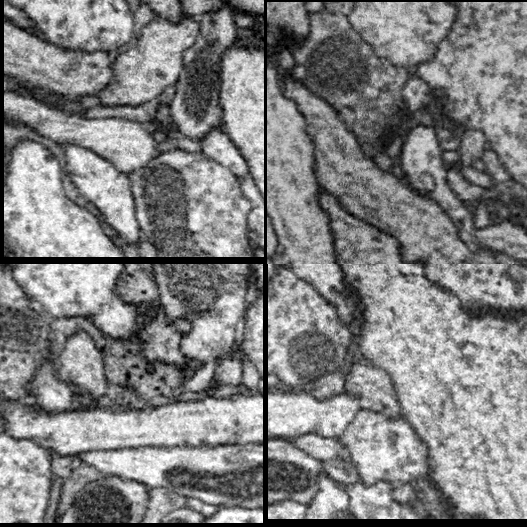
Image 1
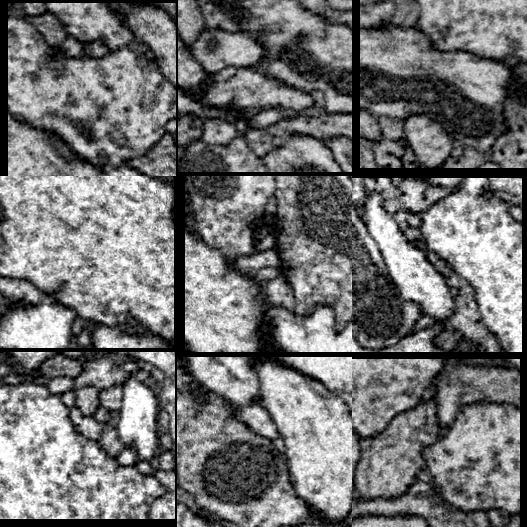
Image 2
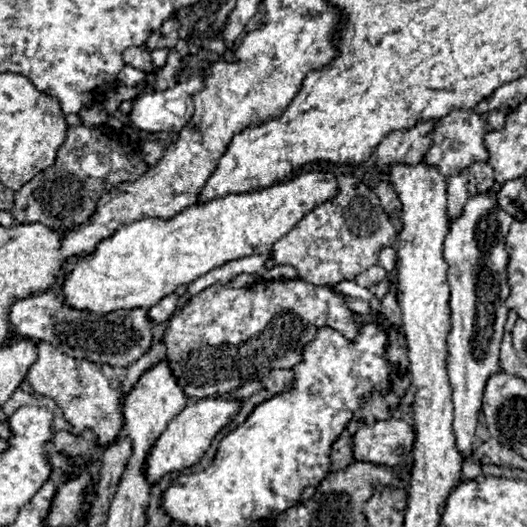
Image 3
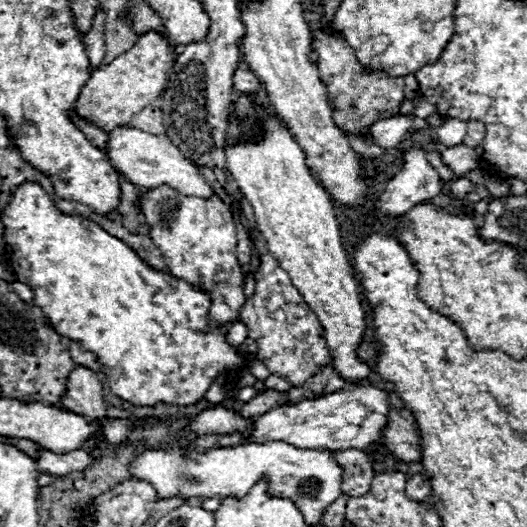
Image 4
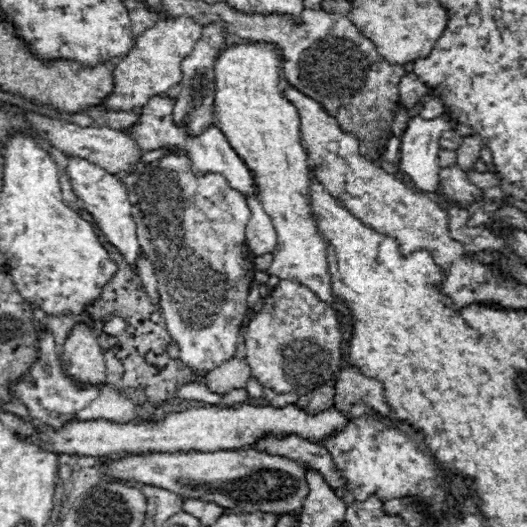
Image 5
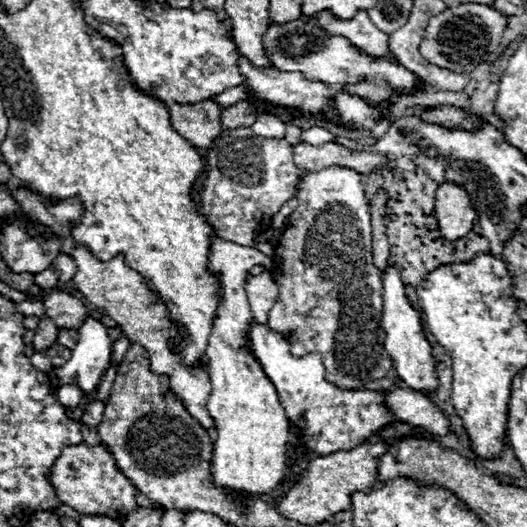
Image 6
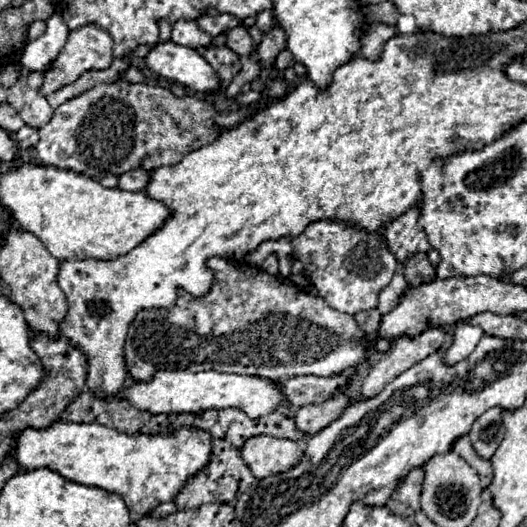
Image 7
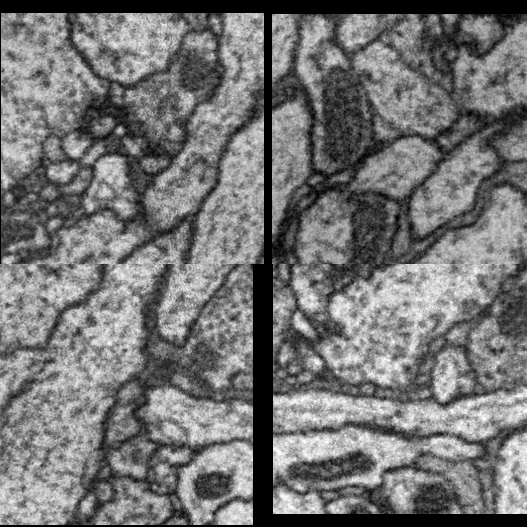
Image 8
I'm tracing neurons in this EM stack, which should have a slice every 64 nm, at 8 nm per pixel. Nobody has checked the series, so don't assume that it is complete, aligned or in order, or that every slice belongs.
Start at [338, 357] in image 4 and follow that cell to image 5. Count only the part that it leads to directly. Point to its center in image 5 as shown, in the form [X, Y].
[264, 129]

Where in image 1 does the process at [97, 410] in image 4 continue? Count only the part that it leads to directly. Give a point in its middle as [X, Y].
[80, 363]

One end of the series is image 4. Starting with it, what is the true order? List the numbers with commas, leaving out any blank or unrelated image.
4, 8, 3, 1, 5, 6, 2, 7

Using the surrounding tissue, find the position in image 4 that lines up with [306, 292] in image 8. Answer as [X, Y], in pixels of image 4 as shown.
[229, 305]

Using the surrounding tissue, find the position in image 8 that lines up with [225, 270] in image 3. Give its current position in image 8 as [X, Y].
[276, 238]

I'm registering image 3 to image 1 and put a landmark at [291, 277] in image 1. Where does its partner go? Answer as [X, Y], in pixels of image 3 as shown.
[286, 240]

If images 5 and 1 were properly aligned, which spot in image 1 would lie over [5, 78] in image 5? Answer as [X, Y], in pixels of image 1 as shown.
[9, 71]

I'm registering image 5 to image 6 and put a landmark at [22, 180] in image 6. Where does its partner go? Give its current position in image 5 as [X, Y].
[515, 307]

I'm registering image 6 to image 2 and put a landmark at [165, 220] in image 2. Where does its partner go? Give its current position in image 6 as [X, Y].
[189, 190]

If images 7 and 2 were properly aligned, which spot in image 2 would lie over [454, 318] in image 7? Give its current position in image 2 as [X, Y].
[209, 70]

